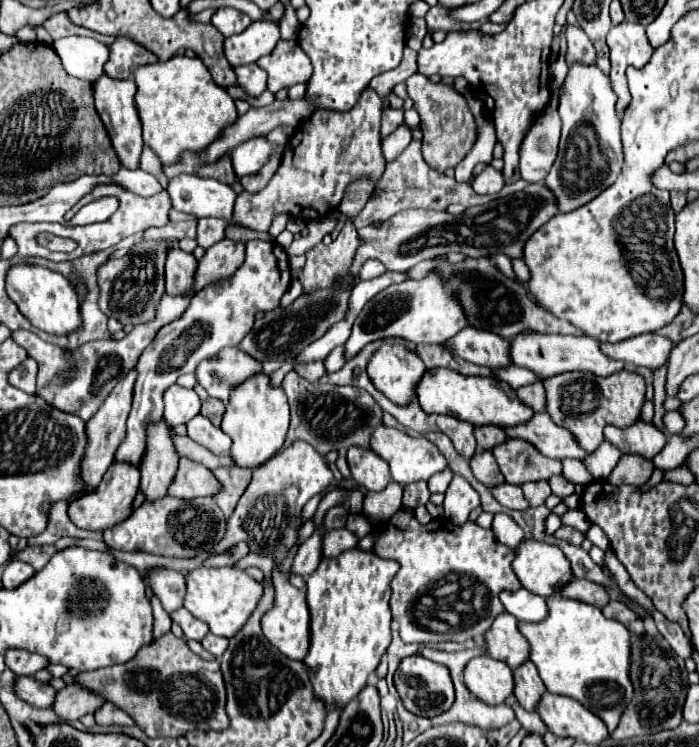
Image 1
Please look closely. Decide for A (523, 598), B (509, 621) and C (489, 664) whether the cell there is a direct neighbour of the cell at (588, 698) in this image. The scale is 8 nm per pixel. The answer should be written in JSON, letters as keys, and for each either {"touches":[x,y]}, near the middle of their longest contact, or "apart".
{"A":{"touches":[543,620]},"B":{"touches":[526,640]},"C":"apart"}

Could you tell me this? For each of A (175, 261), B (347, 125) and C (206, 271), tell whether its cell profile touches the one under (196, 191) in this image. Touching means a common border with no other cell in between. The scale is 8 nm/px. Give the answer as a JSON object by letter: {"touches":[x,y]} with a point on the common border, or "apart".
{"A":"apart","B":{"touches":[233,207]},"C":"apart"}

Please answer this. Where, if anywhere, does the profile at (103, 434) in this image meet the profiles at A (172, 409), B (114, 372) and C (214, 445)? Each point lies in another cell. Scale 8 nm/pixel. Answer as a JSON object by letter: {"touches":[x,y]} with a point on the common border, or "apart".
{"A":"apart","B":{"touches":[110,393]},"C":"apart"}

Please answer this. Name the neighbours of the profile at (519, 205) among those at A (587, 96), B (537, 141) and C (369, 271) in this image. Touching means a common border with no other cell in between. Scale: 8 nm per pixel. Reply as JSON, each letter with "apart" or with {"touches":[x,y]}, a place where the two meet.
{"A":{"touches":[555,195]},"B":{"touches":[536,182]},"C":{"touches":[372,258]}}

